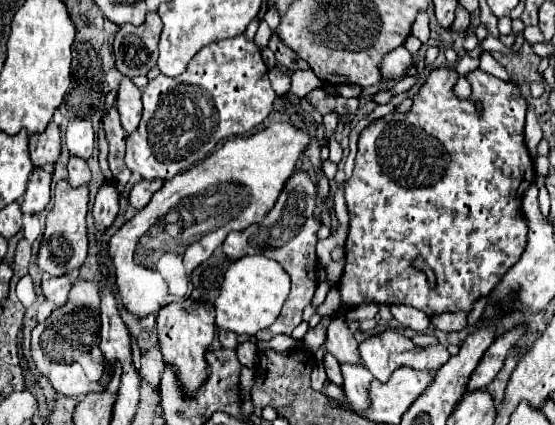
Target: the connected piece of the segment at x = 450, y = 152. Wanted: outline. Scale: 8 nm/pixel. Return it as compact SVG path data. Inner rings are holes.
M434 69L428 75L426 83L422 85L420 93L414 97L414 107L408 113L390 113L390 115L386 115L382 119L376 119L374 123L370 123L360 133L354 173L346 181L346 187L344 187L344 197L346 197L346 205L348 205L348 213L350 213L350 233L348 233L344 245L346 267L344 267L342 279L338 283L342 305L332 315L322 317L322 321L304 335L302 341L304 341L304 345L310 351L318 351L324 345L324 341L326 341L326 327L330 325L332 319L336 319L336 315L344 315L346 311L356 309L358 305L368 305L368 303L374 303L374 305L394 305L394 303L396 305L410 305L410 307L416 307L416 309L428 313L430 317L442 315L446 311L470 311L472 303L478 297L488 295L496 287L496 283L502 279L502 275L520 259L520 255L522 255L522 251L526 247L526 233L528 233L526 219L524 219L524 215L520 211L520 201L522 201L522 195L528 189L528 185L532 185L534 179L536 179L534 161L528 155L528 149L526 149L526 143L524 143L526 101L520 97L520 89L514 83L502 81L502 79L490 75L490 73L482 71L482 69L470 71L466 75L466 79L472 85L470 99L458 99L452 93L452 87L454 87L456 79L458 79L458 73L454 69ZM476 105L482 107L482 113L476 111ZM418 255L426 261L426 265L436 275L436 287L434 289L428 289L428 277L426 277L426 273L416 269L412 265Z

